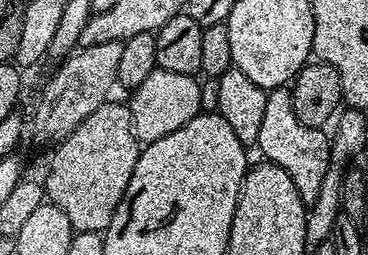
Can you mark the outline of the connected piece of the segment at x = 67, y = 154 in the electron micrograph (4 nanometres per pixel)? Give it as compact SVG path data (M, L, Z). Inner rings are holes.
M109 101L104 103L74 133L70 133L55 144L52 160L48 163L48 176L42 179L47 202L53 203L66 217L70 217L73 232L98 231L104 232L110 225L122 197L126 193L126 185L130 185L130 177L134 173L134 165L138 161L142 145L137 141L132 128L130 109L123 102Z

